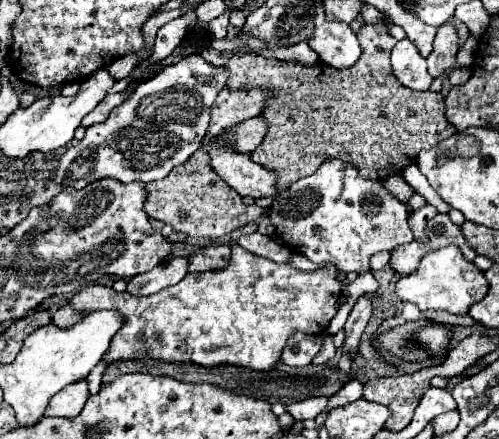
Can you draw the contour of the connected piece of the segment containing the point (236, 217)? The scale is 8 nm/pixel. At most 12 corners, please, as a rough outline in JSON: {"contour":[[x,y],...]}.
{"contour":[[194,152],[148,182],[144,212],[222,238],[267,211],[246,206]]}

